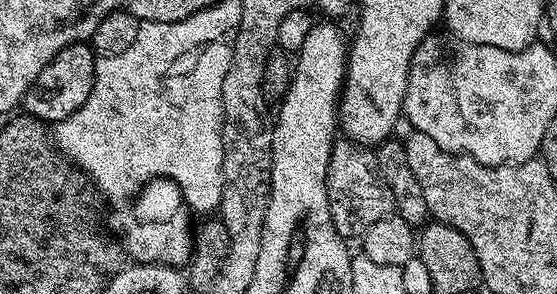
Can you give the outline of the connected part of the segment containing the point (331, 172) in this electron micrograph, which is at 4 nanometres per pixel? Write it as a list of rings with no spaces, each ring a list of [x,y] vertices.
[[[335,139],[328,162],[326,185],[332,222],[344,238],[361,237],[362,233],[368,230],[368,226],[394,212],[392,190],[388,190],[378,169],[377,151],[371,150],[367,145],[357,144],[352,139]]]

